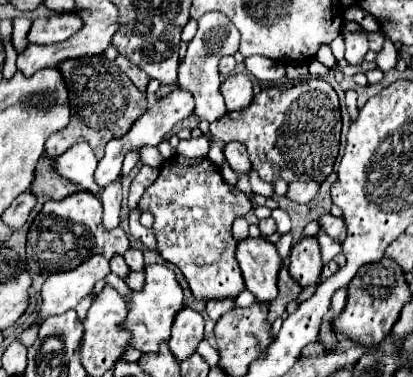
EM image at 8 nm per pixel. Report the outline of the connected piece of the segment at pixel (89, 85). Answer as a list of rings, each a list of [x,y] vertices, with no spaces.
[[[86,55],[84,59],[64,59],[56,65],[66,81],[72,117],[68,127],[54,133],[46,141],[46,153],[50,157],[62,155],[74,143],[86,141],[98,159],[104,157],[104,147],[110,139],[128,133],[132,123],[146,111],[146,93],[138,91],[136,85],[116,67],[114,61],[106,61],[102,55]]]

